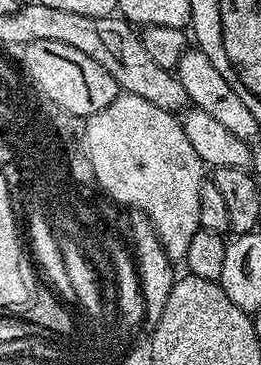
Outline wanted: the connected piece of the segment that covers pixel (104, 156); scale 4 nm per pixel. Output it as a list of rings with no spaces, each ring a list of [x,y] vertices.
[[[122,93],[115,101],[108,103],[108,107],[104,107],[104,111],[96,111],[90,116],[88,119],[88,128],[90,128],[89,141],[97,188],[103,194],[106,192],[112,200],[119,201],[122,205],[127,205],[127,210],[146,213],[152,223],[152,227],[156,231],[156,235],[160,239],[163,251],[169,255],[171,261],[175,263],[185,262],[188,243],[192,243],[192,235],[196,235],[200,228],[200,187],[204,180],[204,174],[202,174],[204,166],[196,155],[196,151],[192,151],[192,143],[188,143],[188,139],[184,135],[181,120],[175,114],[156,107],[156,103],[148,103],[148,99],[140,99],[140,95]]]

